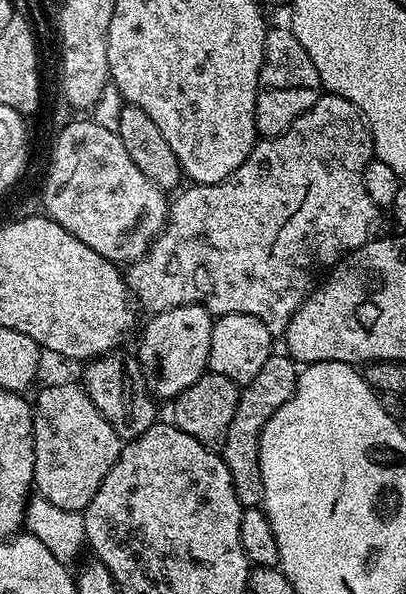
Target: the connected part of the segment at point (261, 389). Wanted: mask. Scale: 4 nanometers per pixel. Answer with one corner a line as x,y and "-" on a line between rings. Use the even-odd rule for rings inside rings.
274,354
266,358
266,363
248,384
240,388
238,410
234,410
234,418
230,421
230,431
226,433
226,442
222,455
230,470
230,478
234,482
234,494
238,494
241,508
259,508
264,503
264,487
262,486
262,466
260,465
260,435
270,418
274,418
274,410
282,406
296,393
297,361
287,354

